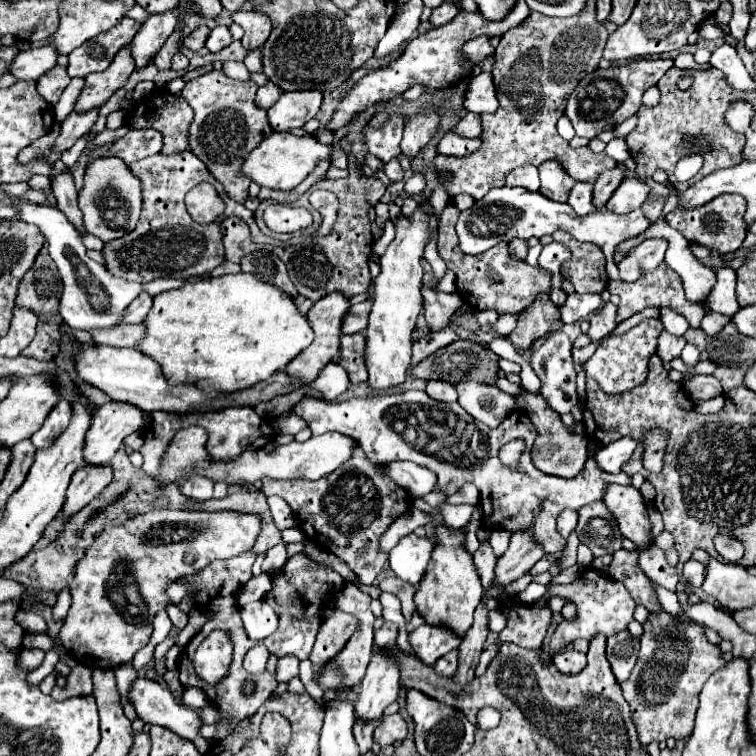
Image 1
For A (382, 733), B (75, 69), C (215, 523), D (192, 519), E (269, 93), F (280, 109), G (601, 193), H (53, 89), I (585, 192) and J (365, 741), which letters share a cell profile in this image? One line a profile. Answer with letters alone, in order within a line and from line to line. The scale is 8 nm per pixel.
A
B
C D
E
F
G
H
I
J

